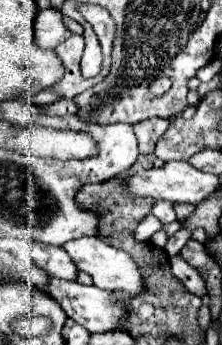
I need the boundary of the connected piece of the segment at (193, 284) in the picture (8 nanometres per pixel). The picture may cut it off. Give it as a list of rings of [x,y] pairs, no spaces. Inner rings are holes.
[[[180,254],[178,256],[172,256],[170,258],[170,264],[172,264],[174,276],[186,286],[188,292],[204,292],[206,290],[204,280],[200,278],[200,274],[190,264],[186,264],[184,258],[180,258]]]

